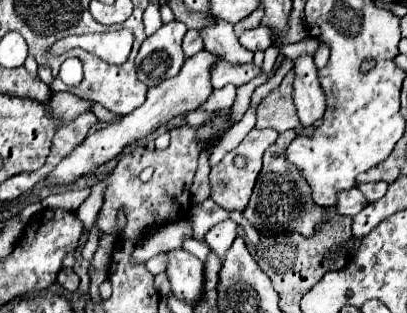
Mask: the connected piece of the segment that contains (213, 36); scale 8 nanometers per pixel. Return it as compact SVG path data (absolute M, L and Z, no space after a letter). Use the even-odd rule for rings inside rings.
M213 18L213 22L215 22L215 26L201 30L205 50L211 54L219 54L219 58L225 62L233 62L233 64L253 62L253 52L249 52L247 48L243 48L237 42L237 36L233 32L233 24L223 22L223 20L215 20L215 18Z

